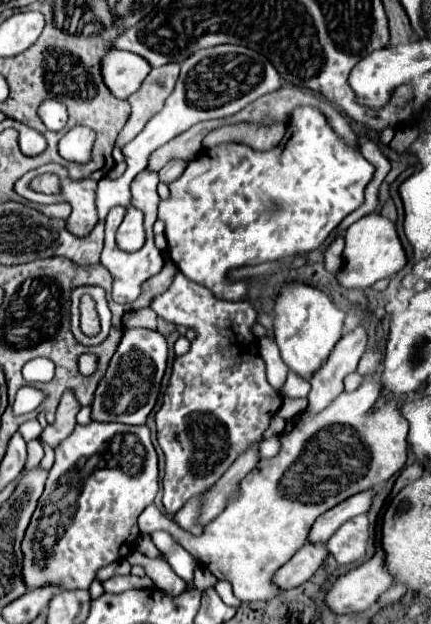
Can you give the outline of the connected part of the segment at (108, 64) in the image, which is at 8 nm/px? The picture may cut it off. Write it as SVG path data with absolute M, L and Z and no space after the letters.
M109 51L101 59L103 83L119 99L125 99L131 93L135 93L149 71L151 71L149 63L145 63L145 59L133 53Z

